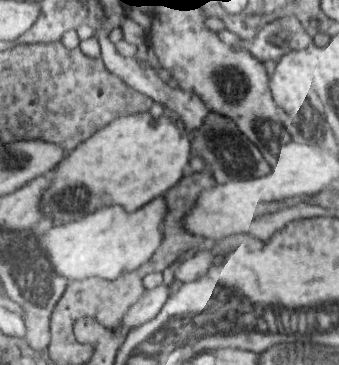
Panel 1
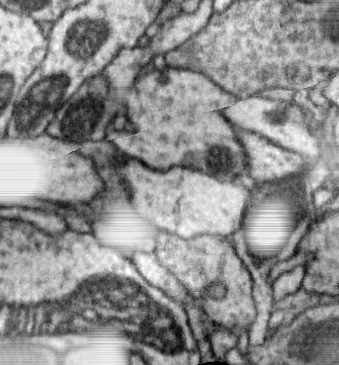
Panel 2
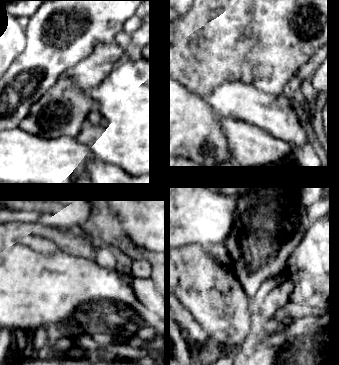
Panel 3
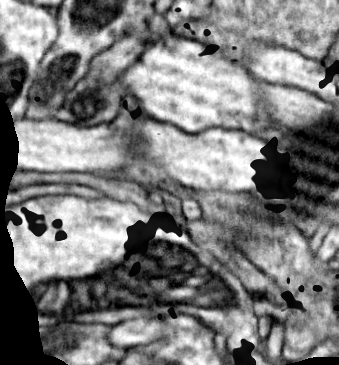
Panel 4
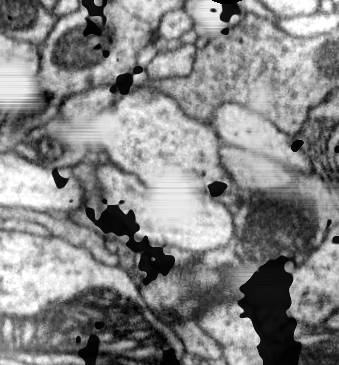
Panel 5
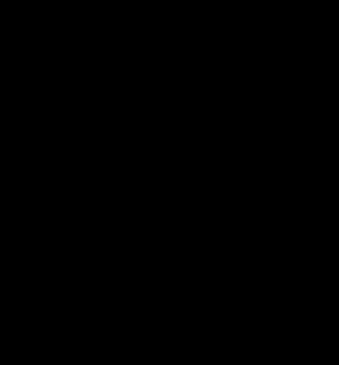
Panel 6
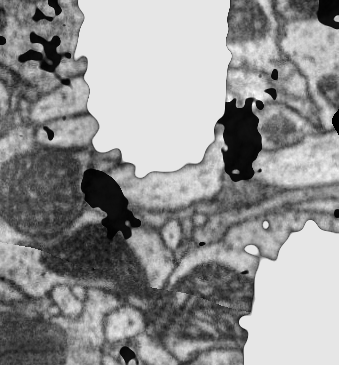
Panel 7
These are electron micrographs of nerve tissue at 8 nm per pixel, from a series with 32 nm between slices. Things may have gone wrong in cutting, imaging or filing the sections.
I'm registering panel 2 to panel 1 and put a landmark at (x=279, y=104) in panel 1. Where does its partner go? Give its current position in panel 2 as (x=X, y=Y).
(x=37, y=65)

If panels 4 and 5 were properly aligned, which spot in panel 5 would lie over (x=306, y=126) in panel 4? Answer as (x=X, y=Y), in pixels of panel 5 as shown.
(x=269, y=197)

